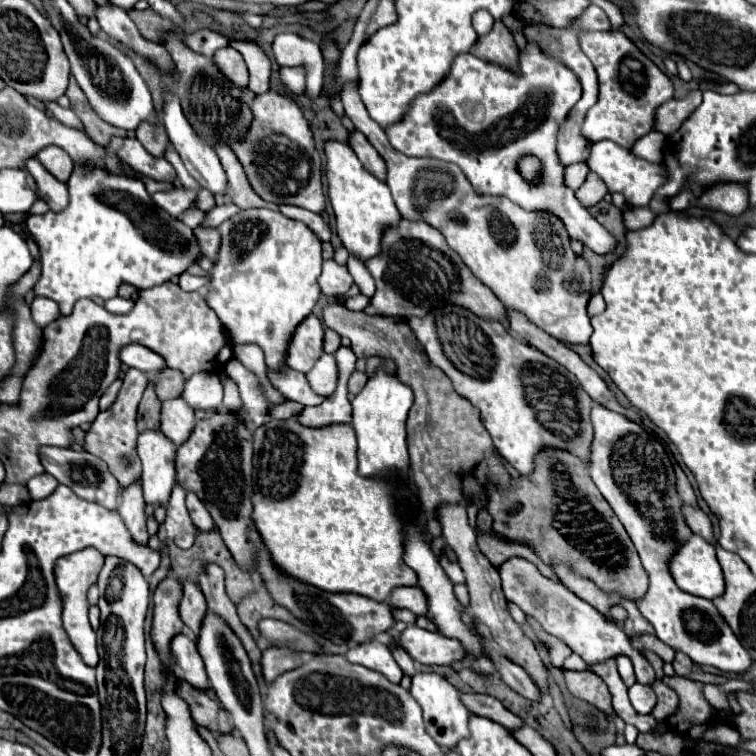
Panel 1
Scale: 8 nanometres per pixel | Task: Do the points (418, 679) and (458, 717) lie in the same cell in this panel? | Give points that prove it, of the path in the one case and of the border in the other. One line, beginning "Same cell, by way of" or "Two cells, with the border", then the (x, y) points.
Same cell, by way of (453, 706)

